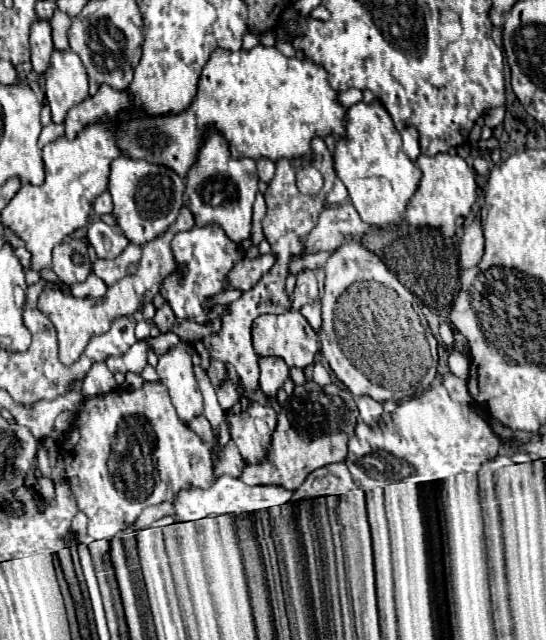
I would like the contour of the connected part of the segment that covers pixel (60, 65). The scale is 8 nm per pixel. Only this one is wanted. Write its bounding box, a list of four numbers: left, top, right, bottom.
[44,50,88,122]

